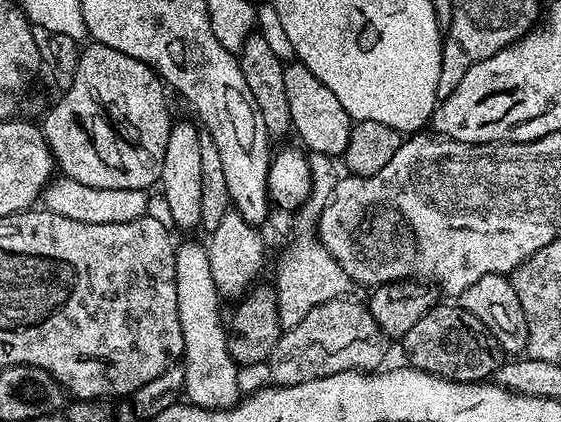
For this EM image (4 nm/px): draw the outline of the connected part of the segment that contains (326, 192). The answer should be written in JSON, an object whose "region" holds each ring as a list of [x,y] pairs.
{"region":[[[309,155],[310,192],[303,200],[293,216],[294,228],[292,240],[282,256],[278,266],[278,274],[274,287],[277,290],[277,309],[283,329],[299,325],[307,317],[309,310],[324,302],[347,297],[354,288],[353,281],[348,278],[344,268],[330,253],[317,237],[317,226],[324,206],[331,198],[332,190],[338,181],[338,173],[334,168],[335,161],[326,155]]]}

